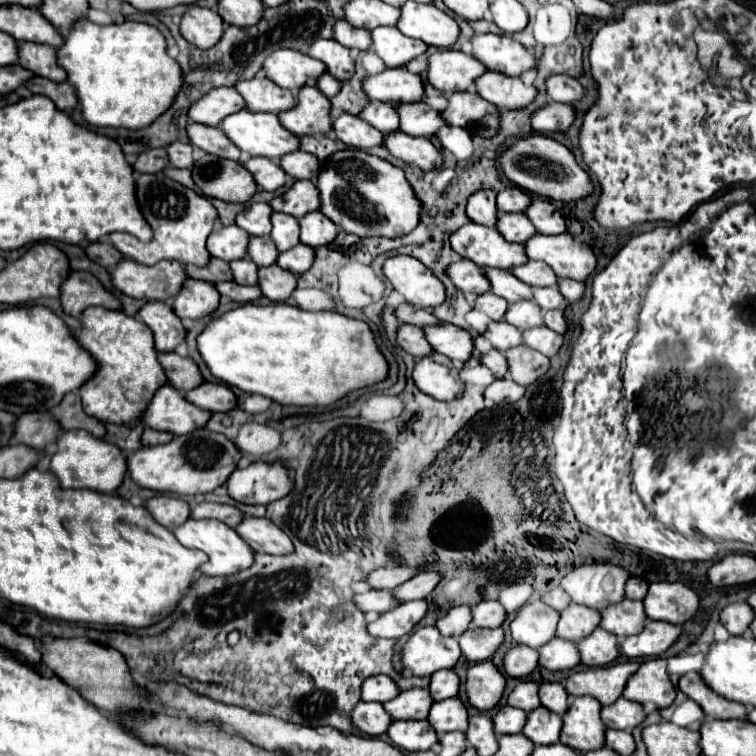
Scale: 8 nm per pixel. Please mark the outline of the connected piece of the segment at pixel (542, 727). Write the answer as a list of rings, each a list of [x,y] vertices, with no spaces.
[[[538,707],[532,713],[528,713],[526,725],[522,727],[522,735],[526,735],[534,745],[544,743],[556,743],[560,737],[562,717],[556,713],[550,713],[546,707]]]

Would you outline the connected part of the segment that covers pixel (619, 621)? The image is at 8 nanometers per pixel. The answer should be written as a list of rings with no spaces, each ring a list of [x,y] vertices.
[[[622,599],[616,605],[608,605],[600,611],[600,627],[618,635],[628,637],[642,631],[646,615],[642,613],[642,601]]]

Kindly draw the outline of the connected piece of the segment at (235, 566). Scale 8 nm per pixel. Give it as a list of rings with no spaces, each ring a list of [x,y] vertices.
[[[188,519],[186,523],[172,529],[172,533],[184,547],[200,549],[200,551],[204,551],[208,555],[208,561],[200,565],[200,573],[204,573],[204,575],[210,575],[210,577],[232,575],[232,573],[238,573],[238,571],[252,565],[254,551],[234,533],[234,529],[230,529],[222,521],[216,521],[216,519],[200,519],[200,521]]]

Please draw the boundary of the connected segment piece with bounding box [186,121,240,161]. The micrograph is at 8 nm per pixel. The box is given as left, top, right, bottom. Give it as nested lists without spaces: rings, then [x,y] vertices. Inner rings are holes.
[[[190,121],[186,125],[186,133],[194,147],[200,147],[202,151],[210,155],[218,155],[218,157],[226,157],[234,161],[238,161],[240,157],[240,149],[218,127],[208,127],[208,125]]]

